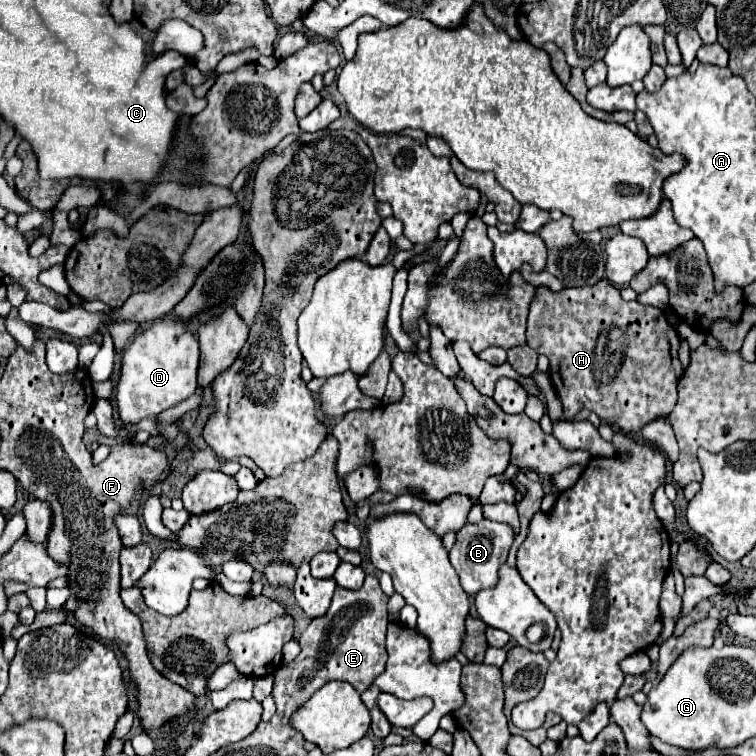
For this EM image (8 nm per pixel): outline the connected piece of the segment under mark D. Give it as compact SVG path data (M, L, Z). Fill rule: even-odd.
M163 318L141 330L123 350L119 380L113 388L113 398L121 420L117 436L133 436L135 430L127 430L129 424L137 424L141 418L151 414L161 414L163 410L169 410L195 394L199 362L199 344L187 324Z

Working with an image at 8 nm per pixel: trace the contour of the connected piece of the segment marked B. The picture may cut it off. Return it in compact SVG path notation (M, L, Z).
M481 520L479 524L465 524L457 532L457 540L449 552L451 566L455 568L461 588L467 594L475 594L481 588L491 588L497 582L497 568L507 560L507 552L513 544L513 530L509 524Z

